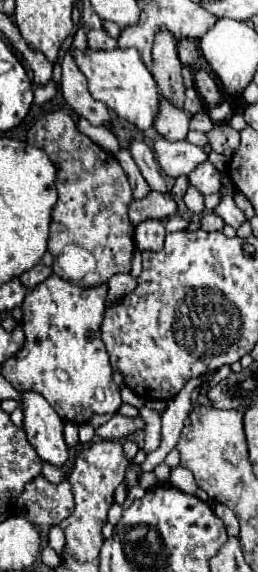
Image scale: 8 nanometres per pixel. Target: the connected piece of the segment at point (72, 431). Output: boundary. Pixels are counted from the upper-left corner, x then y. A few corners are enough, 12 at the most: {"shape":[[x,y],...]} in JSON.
{"shape":[[64,424],[64,440],[68,446],[78,444],[78,426]]}

